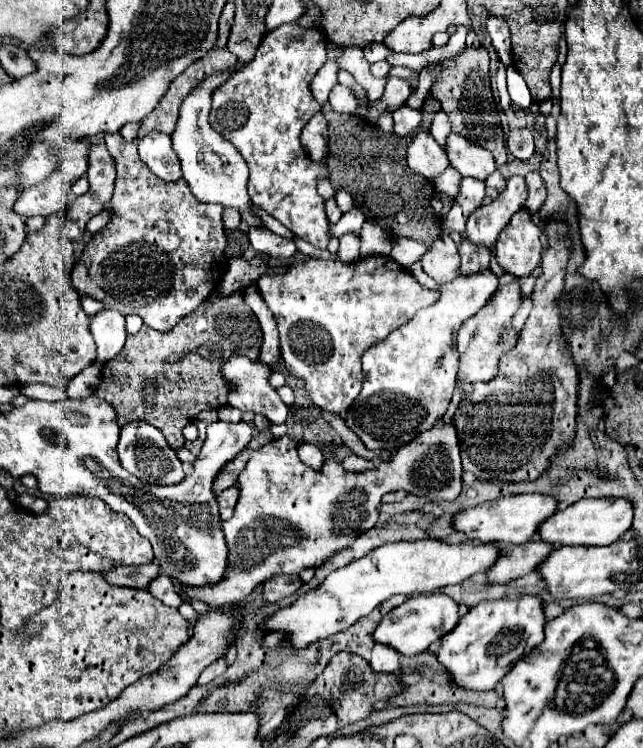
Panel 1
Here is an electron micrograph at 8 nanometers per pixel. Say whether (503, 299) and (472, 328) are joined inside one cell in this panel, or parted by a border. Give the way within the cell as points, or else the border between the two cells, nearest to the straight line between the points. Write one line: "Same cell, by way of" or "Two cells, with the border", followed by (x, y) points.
Same cell, by way of (493, 319), (472, 324)

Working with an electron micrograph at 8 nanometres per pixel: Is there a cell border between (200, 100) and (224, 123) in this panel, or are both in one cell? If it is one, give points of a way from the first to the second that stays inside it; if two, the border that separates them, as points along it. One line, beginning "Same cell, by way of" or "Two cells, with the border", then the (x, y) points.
Two cells, with the border (224, 85), (215, 89), (215, 92), (212, 94), (209, 121), (211, 127), (216, 129), (217, 133), (223, 135), (227, 141), (230, 141), (236, 149)

